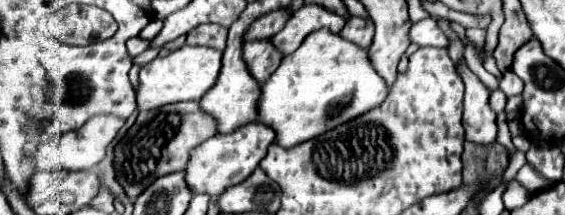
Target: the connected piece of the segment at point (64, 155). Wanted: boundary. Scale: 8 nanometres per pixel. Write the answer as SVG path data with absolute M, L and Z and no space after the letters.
M99 114L89 118L79 130L73 130L69 134L61 134L51 142L45 142L37 148L37 154L33 154L33 166L37 170L55 170L55 168L65 168L65 170L89 170L97 166L105 154L109 144L115 140L117 132L125 126L125 120L115 116L115 114Z

